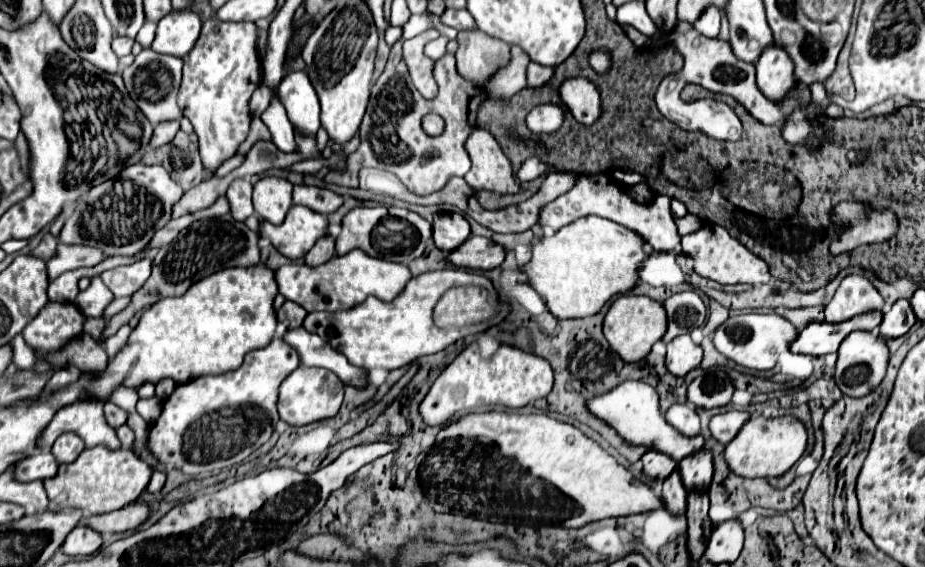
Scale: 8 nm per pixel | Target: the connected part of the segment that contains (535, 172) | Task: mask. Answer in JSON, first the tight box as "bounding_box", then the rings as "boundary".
{"bounding_box":[517,156,563,182],"boundary":[[[531,156],[531,158],[527,158],[527,160],[521,164],[521,168],[519,168],[519,172],[517,172],[517,178],[519,178],[521,182],[531,182],[531,180],[537,180],[539,176],[545,176],[545,174],[551,174],[551,172],[563,172],[563,170],[557,170],[557,168],[541,162],[539,158]]]}

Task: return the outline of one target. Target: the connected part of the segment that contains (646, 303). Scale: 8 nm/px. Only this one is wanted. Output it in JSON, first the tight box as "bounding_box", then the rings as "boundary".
{"bounding_box":[603,296,667,362],"boundary":[[[621,296],[621,298],[617,298],[611,304],[611,308],[605,316],[605,324],[603,324],[603,334],[605,334],[607,342],[627,362],[643,360],[651,352],[653,344],[663,338],[663,332],[667,332],[665,308],[657,300],[651,300],[647,296]]]}

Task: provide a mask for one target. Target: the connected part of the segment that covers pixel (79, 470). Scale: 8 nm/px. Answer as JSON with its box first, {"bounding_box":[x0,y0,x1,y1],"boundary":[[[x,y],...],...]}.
{"bounding_box":[43,446,153,514],"boundary":[[[95,446],[85,448],[75,462],[61,464],[57,476],[47,478],[43,484],[49,500],[61,500],[65,496],[65,504],[71,508],[81,508],[89,514],[105,514],[133,504],[147,488],[151,474],[153,470],[135,454],[133,448],[109,450],[107,446]]]}

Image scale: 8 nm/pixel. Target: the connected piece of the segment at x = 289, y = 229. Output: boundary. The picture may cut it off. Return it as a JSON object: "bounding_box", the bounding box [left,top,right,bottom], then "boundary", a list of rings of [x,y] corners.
{"bounding_box":[261,206,329,260],"boundary":[[[293,206],[281,226],[273,226],[269,222],[261,222],[261,236],[267,236],[271,244],[289,260],[299,260],[305,256],[305,252],[319,240],[319,236],[327,236],[329,232],[329,220],[327,216],[319,216],[317,212],[307,210],[305,206]]]}

